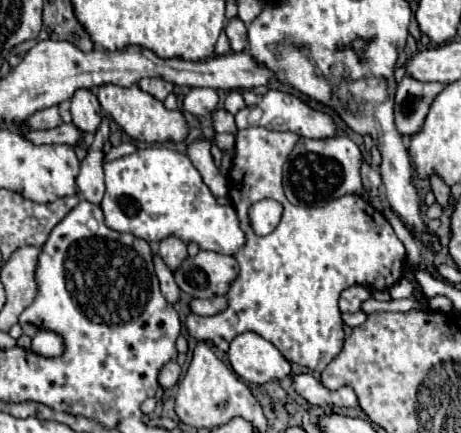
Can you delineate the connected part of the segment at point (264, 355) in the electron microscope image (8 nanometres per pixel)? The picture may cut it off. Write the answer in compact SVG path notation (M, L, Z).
M241 333L227 353L233 371L251 383L271 383L291 377L291 363L283 353L257 333Z

